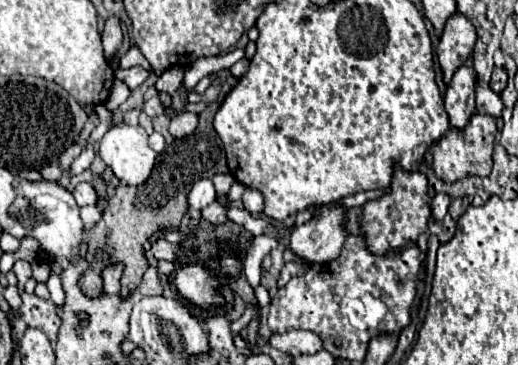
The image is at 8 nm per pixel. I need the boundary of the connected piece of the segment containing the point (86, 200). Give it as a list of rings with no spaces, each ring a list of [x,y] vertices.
[[[82,182],[82,184],[78,184],[76,188],[74,188],[74,198],[76,198],[76,202],[78,202],[78,206],[88,206],[88,204],[96,204],[96,192],[94,192],[94,188],[92,188],[92,184],[88,184],[88,182]]]

